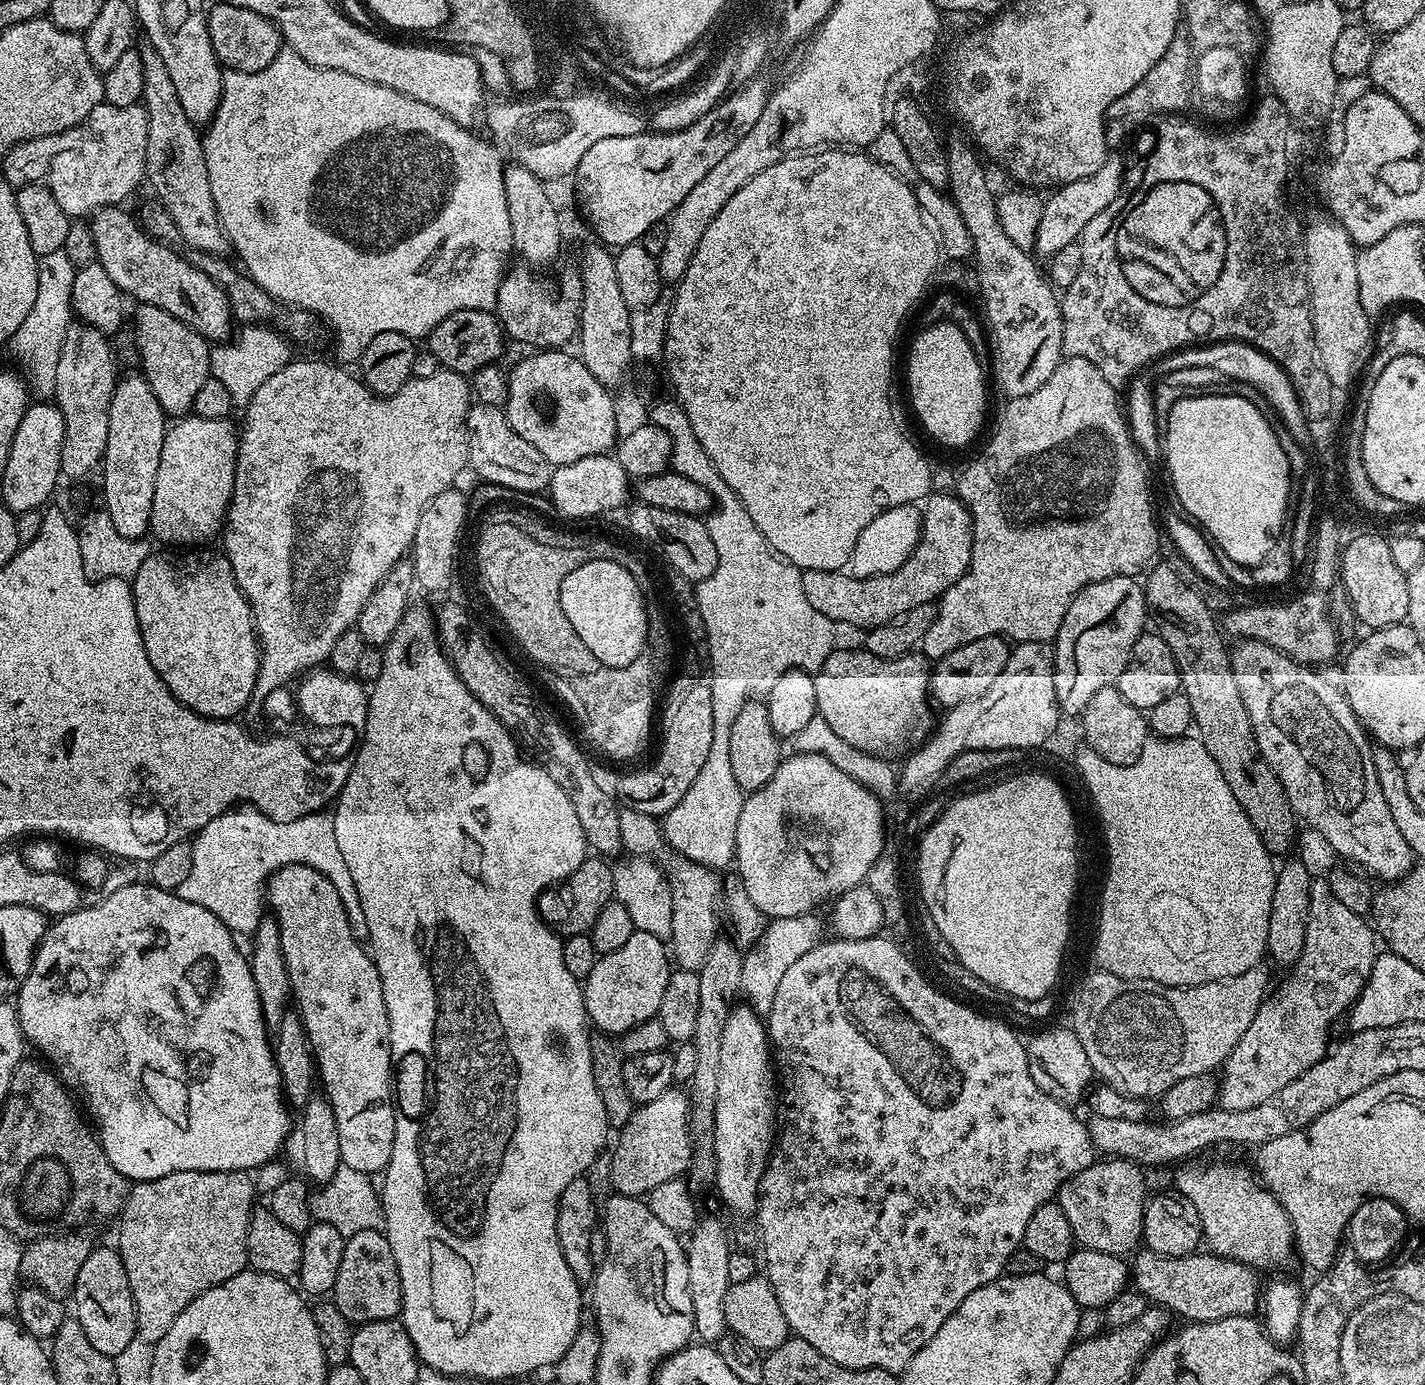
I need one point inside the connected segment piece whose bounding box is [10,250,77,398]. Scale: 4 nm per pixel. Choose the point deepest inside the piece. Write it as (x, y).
(37, 343)

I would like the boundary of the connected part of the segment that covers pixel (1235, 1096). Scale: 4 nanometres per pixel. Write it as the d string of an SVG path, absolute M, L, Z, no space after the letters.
M1320 878L1313 879L1302 954L1287 973L1288 981L1265 999L1258 1014L1254 1014L1254 1022L1250 1022L1250 1030L1242 1034L1238 1046L1234 1046L1232 1053L1225 1058L1222 1065L1224 1077L1221 1075L1218 1080L1219 1107L1226 1110L1250 1110L1250 1106L1262 1106L1262 1102L1274 1098L1278 1090L1290 1086L1290 1082L1294 1082L1306 1070L1310 1070L1310 1066L1328 1055L1332 1027L1339 1020L1341 1023L1342 1017L1352 1007L1358 994L1362 994L1370 978L1370 970L1378 955L1376 944L1378 936L1373 925L1365 917L1354 914L1354 910L1349 910L1343 902L1338 902L1327 882Z

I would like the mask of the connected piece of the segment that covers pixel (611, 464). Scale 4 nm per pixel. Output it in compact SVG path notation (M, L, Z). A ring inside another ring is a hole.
M605 454L578 458L578 462L561 464L553 471L550 493L552 504L569 521L587 521L587 516L600 516L620 508L630 496L630 477L616 461L615 455Z

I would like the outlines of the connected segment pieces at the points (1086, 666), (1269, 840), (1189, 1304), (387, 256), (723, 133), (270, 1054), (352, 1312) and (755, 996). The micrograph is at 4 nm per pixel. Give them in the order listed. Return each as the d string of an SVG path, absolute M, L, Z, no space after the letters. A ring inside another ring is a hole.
M1115 576L1086 586L1070 602L1054 641L1056 701L1065 717L1079 717L1098 690L1111 688L1126 670L1134 642L1146 631L1145 589L1139 579Z
M1232 657L1227 660L1192 660L1192 664L1188 664L1188 660L1180 660L1176 663L1176 669L1180 671L1180 686L1184 697L1192 707L1192 722L1198 739L1206 746L1206 750L1210 750L1210 758L1218 762L1222 778L1226 778L1230 790L1234 790L1234 798L1238 798L1238 806L1246 810L1246 818L1250 818L1254 830L1258 830L1258 838L1262 838L1264 849L1272 853L1273 857L1283 857L1288 854L1283 852L1290 851L1292 843L1296 840L1298 817L1286 798L1282 782L1278 782L1274 770L1260 757L1256 748L1256 736L1250 726L1250 714L1246 714L1246 706L1242 706L1242 694L1238 694L1238 682L1234 682Z
M1204 1250L1178 1258L1140 1251L1135 1253L1136 1261L1130 1264L1130 1280L1135 1291L1147 1296L1153 1305L1166 1308L1169 1313L1176 1315L1177 1312L1185 1316L1185 1321L1201 1324L1231 1316L1252 1316L1261 1303L1262 1282L1247 1264L1227 1260L1225 1256L1209 1254Z
M281 50L278 58L274 58L274 62L266 66L266 70L225 71L222 102L211 124L207 125L202 139L206 170L210 174L210 194L214 194L214 206L220 215L220 224L224 227L234 252L240 255L239 263L243 271L275 300L315 312L329 325L332 323L337 328L337 354L344 360L356 362L366 346L370 346L370 338L383 332L426 338L432 333L434 326L442 322L442 318L458 310L469 308L486 312L495 309L498 290L506 275L504 259L508 252L510 256L513 251L510 210L506 204L504 189L506 167L500 161L499 150L494 145L487 144L482 137L475 136L476 134L473 129L464 128L458 121L450 119L434 106L428 106L426 102L420 102L381 84L354 78L354 74L315 68L310 66L310 62L298 58L298 54L291 50ZM312 188L316 188L316 192L328 192L328 196L332 196L332 200L340 200L340 208L344 208L344 216L336 216L336 228L332 228L332 232L312 232L312 236L316 236L316 240L320 240L324 248L312 248L312 244L304 244L304 236L292 236L288 228L284 228L284 236L280 236L280 228L276 228L276 224L268 224L268 216L272 216L272 212L284 212L284 200L288 200L288 216L292 216L292 208L300 208L300 204L304 204L304 192L312 192ZM288 236L292 236L292 244L300 244L300 248L284 248L284 240L288 240Z
M756 75L748 83L743 83L735 89L733 94L726 96L719 104L711 108L694 126L686 126L686 130L677 132L642 131L633 136L619 136L618 138L602 138L602 142L594 142L586 154L582 154L582 162L578 162L574 173L576 180L576 196L580 199L580 208L588 219L590 227L596 231L601 245L611 246L619 250L628 244L643 241L644 235L651 230L652 224L667 221L674 209L714 170L714 165L722 162L750 130L754 130L758 118L762 118L762 110L766 110L766 102L770 95L770 87L763 80L763 75Z
M137 882L110 894L94 906L71 912L49 923L47 934L36 947L32 969L20 983L14 1003L25 1041L44 1052L43 1059L54 1066L65 1085L80 1091L79 1099L82 1104L84 1099L85 1104L83 1107L92 1108L98 1139L104 1147L106 1158L110 1158L114 1170L121 1172L130 1182L162 1178L182 1170L255 1170L281 1155L280 1151L288 1140L288 1131L291 1128L293 1131L294 1120L288 1117L290 1108L284 1099L284 1087L280 1081L274 1048L270 1043L270 1033L262 1018L258 990L254 990L252 966L249 957L245 953L243 956L232 940L235 940L233 932L217 916L210 914L206 906L194 906L194 902L186 902L176 892L156 888L151 882Z
M381 1229L364 1230L345 1239L342 1266L338 1266L338 1278L330 1296L338 1310L342 1310L342 1314L346 1314L346 1318L356 1326L379 1320L395 1320L400 1316L400 1275L390 1242Z
M815 913L791 916L790 918L771 919L763 934L752 944L743 955L741 993L756 1012L766 1016L773 1005L775 991L786 974L787 967L802 958L807 950L816 947L821 938L822 924Z

